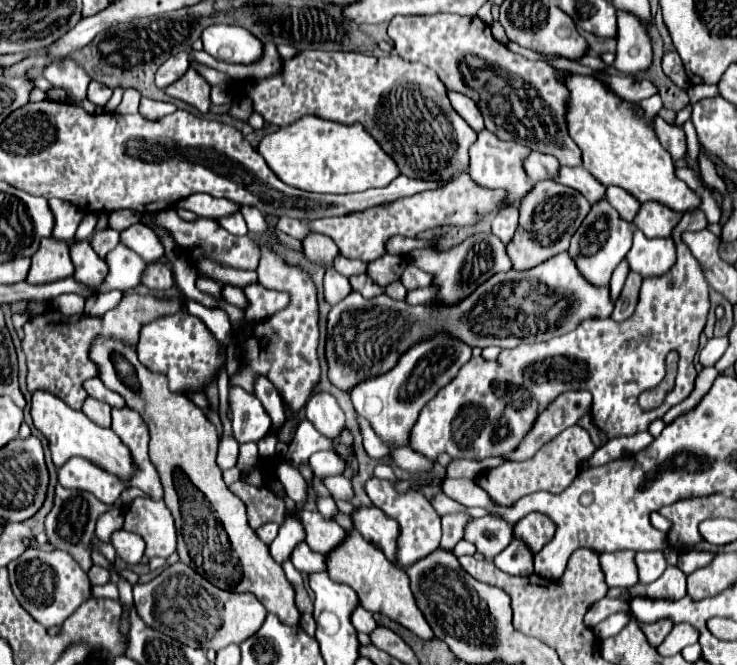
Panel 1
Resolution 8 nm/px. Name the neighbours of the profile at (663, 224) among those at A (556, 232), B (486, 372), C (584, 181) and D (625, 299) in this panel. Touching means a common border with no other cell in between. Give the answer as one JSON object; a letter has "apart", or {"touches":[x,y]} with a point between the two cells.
{"A":"apart","B":{"touches":[676,226]},"C":"apart","D":"apart"}

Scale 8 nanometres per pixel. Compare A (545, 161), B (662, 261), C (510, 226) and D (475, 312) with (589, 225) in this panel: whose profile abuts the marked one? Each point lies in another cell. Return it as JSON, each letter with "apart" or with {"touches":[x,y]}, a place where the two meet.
{"A":"apart","B":{"touches":[632,243]},"C":"apart","D":{"touches":[582,272]}}

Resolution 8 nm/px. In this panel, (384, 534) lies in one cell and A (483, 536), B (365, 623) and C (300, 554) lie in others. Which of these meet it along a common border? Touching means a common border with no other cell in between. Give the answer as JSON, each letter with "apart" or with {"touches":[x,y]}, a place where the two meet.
{"A":"apart","B":"apart","C":"apart"}

